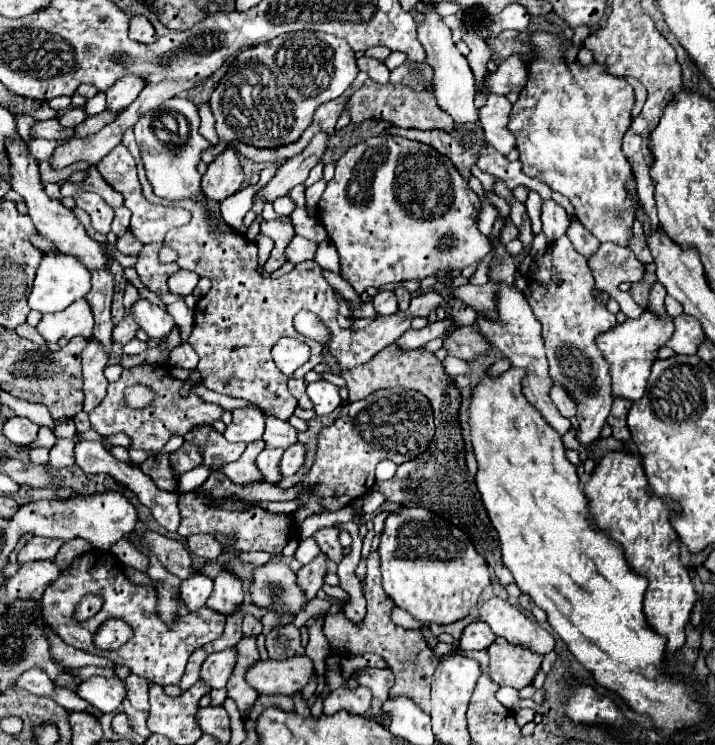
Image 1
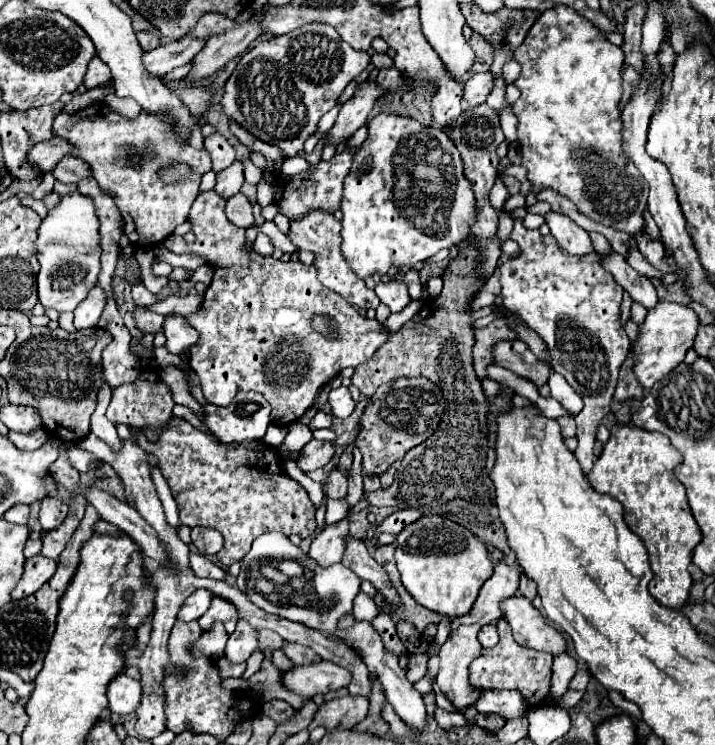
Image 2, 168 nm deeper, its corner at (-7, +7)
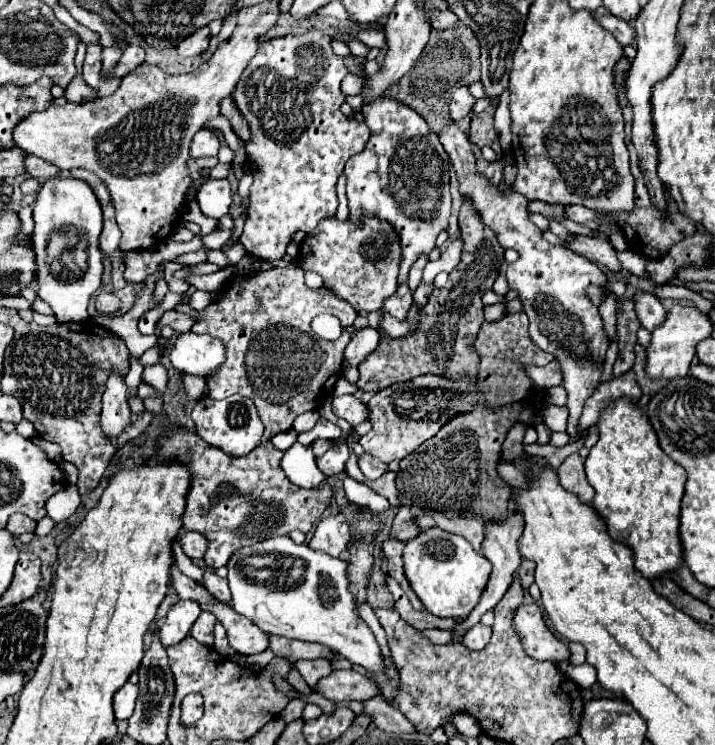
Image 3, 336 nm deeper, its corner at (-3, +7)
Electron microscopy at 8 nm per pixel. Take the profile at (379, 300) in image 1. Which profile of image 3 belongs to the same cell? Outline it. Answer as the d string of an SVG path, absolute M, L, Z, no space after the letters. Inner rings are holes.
M403 283L403 285L397 287L397 291L391 297L387 297L387 301L383 303L383 311L387 311L389 315L393 315L395 319L403 321L405 315L407 315L407 311L409 311L409 307L411 307L411 301L413 301L413 293Z

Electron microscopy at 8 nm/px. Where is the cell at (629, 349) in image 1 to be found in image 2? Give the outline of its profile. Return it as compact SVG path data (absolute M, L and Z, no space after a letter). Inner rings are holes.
M659 303L655 309L647 313L645 323L639 327L639 339L633 347L633 359L635 359L635 375L639 383L649 391L663 375L671 373L671 367L683 363L687 351L693 347L695 335L699 329L699 317L695 311L687 305L679 303Z

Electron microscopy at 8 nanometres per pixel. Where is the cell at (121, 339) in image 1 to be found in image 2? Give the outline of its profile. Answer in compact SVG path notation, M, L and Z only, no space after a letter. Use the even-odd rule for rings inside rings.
M137 307L135 309L135 321L137 321L137 327L143 333L159 333L163 329L165 317L163 315L157 315L157 313L151 313L145 307Z

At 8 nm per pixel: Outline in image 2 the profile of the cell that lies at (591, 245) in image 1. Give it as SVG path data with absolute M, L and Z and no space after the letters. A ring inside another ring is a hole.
M611 253L609 257L603 257L603 267L631 295L631 299L641 303L645 309L653 309L659 303L651 279L637 273L619 253Z

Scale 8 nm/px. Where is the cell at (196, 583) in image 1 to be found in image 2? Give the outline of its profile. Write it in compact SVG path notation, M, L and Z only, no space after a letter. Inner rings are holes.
M197 589L191 597L185 599L183 607L179 609L177 619L185 621L185 623L195 621L209 609L209 603L211 603L211 593L207 589Z

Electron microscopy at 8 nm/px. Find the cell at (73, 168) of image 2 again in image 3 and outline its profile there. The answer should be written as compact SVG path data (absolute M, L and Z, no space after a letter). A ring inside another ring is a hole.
M27 155L25 169L35 179L53 179L53 177L59 177L59 173L61 173L59 167L55 167L53 163L47 163L35 155Z

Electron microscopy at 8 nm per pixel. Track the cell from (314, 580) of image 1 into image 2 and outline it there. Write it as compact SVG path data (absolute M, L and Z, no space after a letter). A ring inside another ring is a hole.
M347 519L335 523L335 525L325 525L313 539L309 555L321 567L339 563L345 553L345 539L347 537L349 537L349 521Z

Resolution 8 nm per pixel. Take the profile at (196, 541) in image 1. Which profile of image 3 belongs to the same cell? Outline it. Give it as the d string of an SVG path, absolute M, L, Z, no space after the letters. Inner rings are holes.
M185 531L181 535L181 545L183 545L183 551L185 551L187 557L199 559L199 557L205 555L209 543L207 543L207 537L205 535L199 535L195 531Z

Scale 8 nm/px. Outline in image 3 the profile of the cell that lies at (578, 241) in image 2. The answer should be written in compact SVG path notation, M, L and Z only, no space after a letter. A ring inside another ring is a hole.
M575 235L571 241L565 241L561 245L565 249L571 249L571 251L575 251L575 253L591 259L593 263L609 267L611 271L619 271L621 269L619 261L615 257L615 249L607 241L599 241L599 239L585 237L585 235Z

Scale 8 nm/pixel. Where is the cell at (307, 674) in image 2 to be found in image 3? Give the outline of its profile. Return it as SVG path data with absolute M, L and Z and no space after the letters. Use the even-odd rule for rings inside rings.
M333 669L327 677L319 679L313 691L331 701L347 701L347 699L365 701L373 695L379 695L379 687L371 679L367 679L357 671L345 671L345 669Z

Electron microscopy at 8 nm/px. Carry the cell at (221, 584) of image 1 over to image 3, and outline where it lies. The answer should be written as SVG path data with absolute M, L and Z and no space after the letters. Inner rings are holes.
M203 611L203 613L199 615L199 619L193 623L191 635L193 635L199 643L213 647L213 625L215 625L215 621L217 621L217 619L215 619L215 615L213 615L211 611Z

